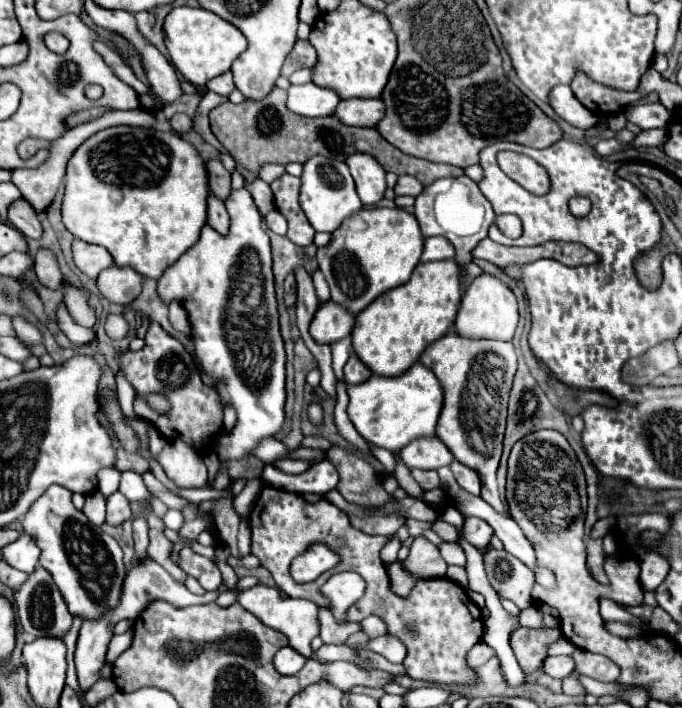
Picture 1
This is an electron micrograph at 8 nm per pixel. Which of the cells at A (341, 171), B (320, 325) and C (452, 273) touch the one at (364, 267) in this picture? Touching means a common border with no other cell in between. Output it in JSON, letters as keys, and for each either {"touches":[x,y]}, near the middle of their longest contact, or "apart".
{"A":{"touches":[348,217]},"B":{"touches":[344,305]},"C":{"touches":[389,289]}}

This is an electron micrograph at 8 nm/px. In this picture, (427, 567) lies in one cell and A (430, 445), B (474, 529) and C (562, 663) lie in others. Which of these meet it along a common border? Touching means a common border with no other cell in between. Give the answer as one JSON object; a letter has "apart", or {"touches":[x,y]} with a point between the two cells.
{"A":"apart","B":"apart","C":"apart"}

